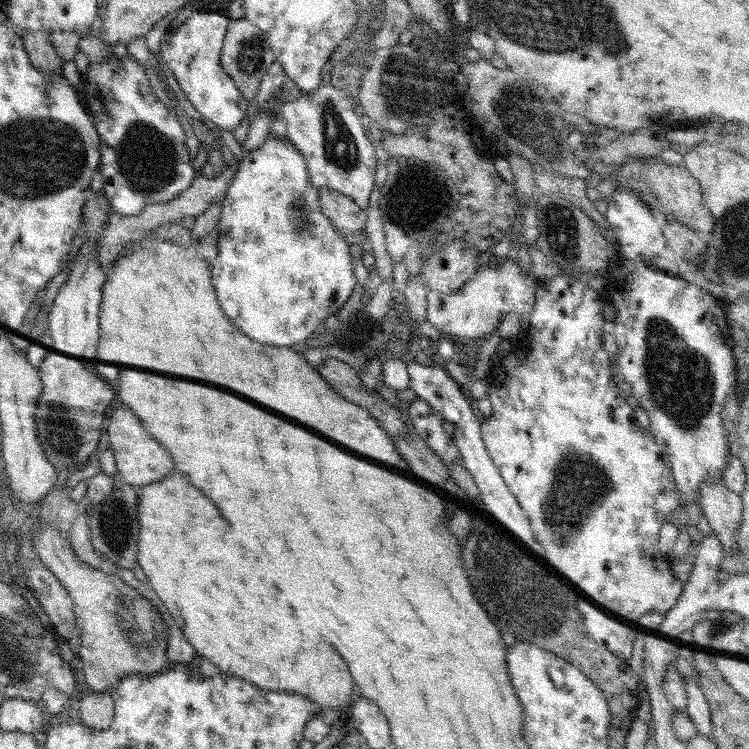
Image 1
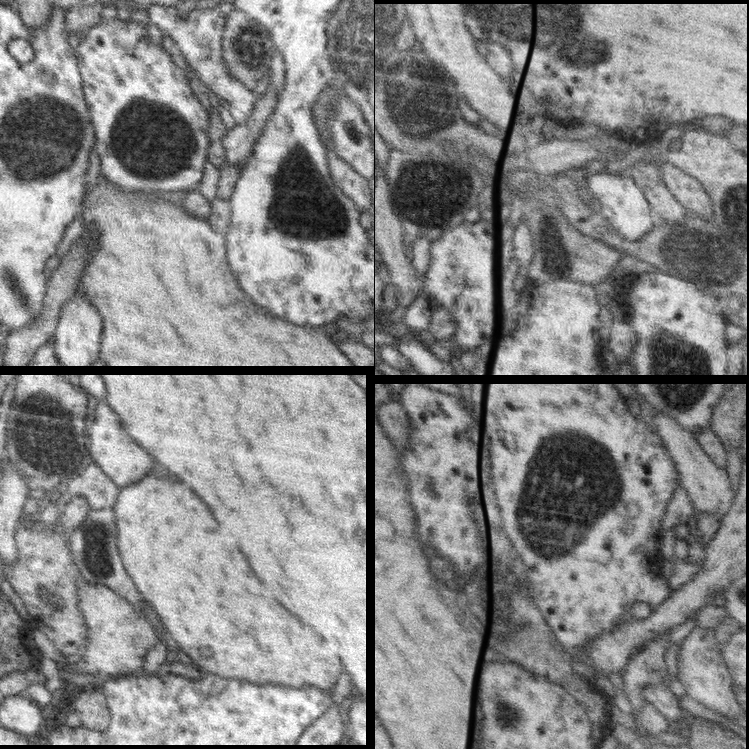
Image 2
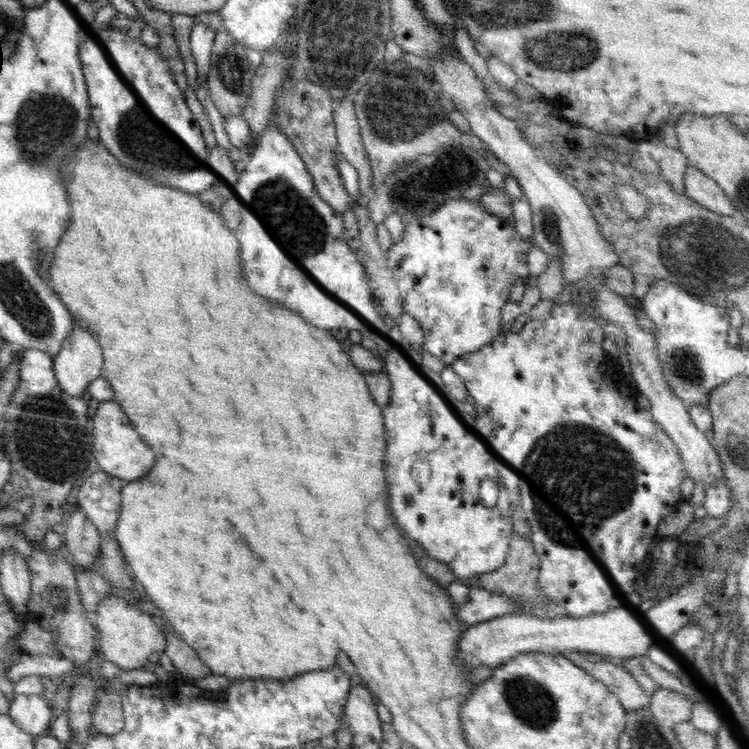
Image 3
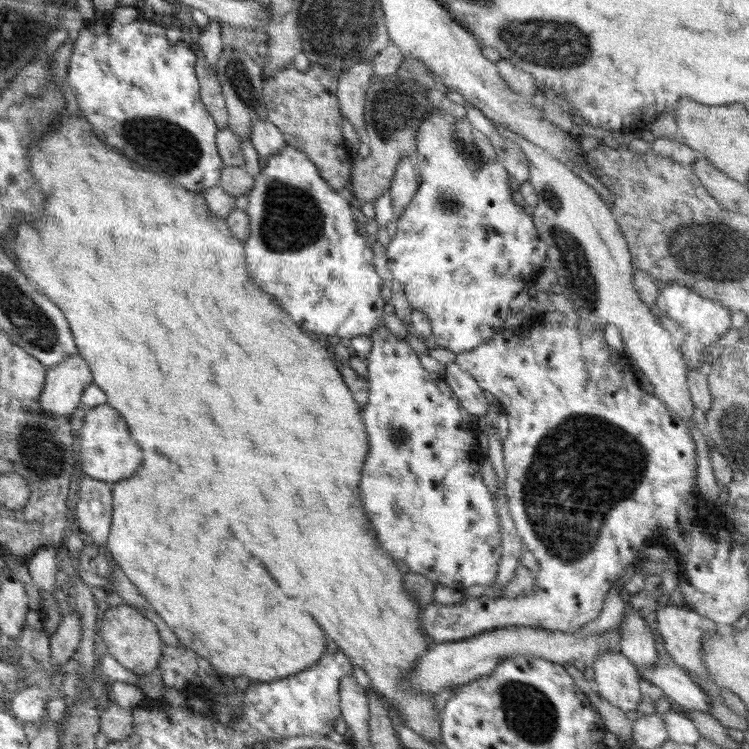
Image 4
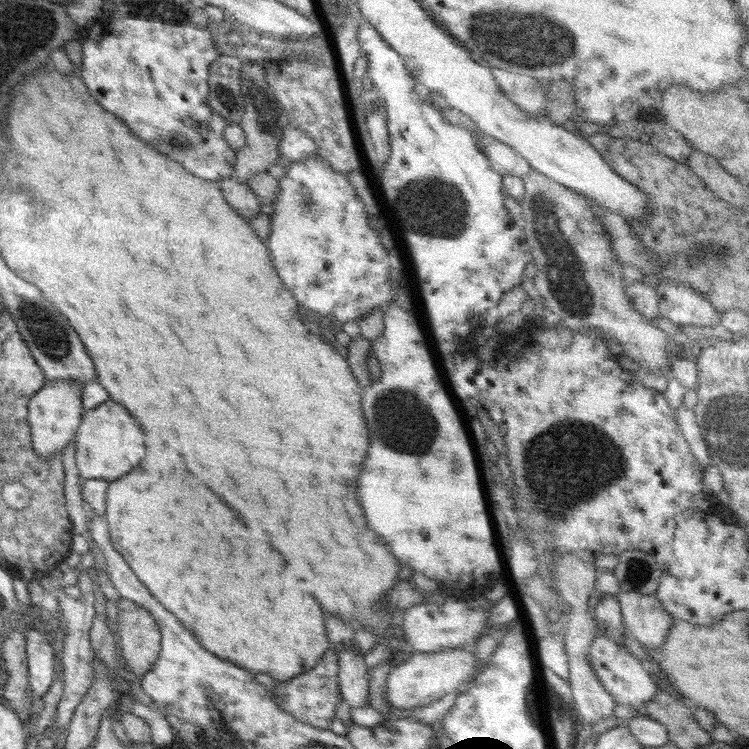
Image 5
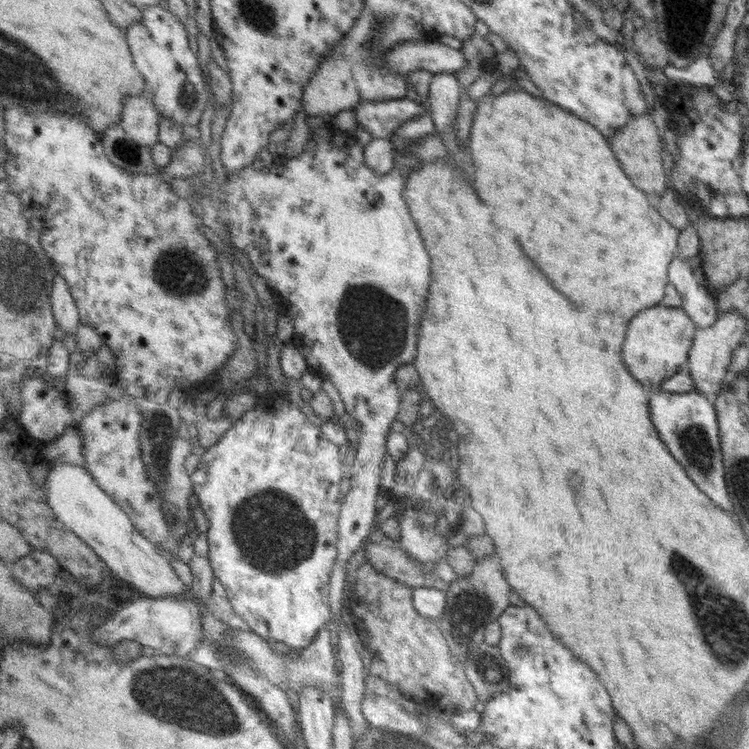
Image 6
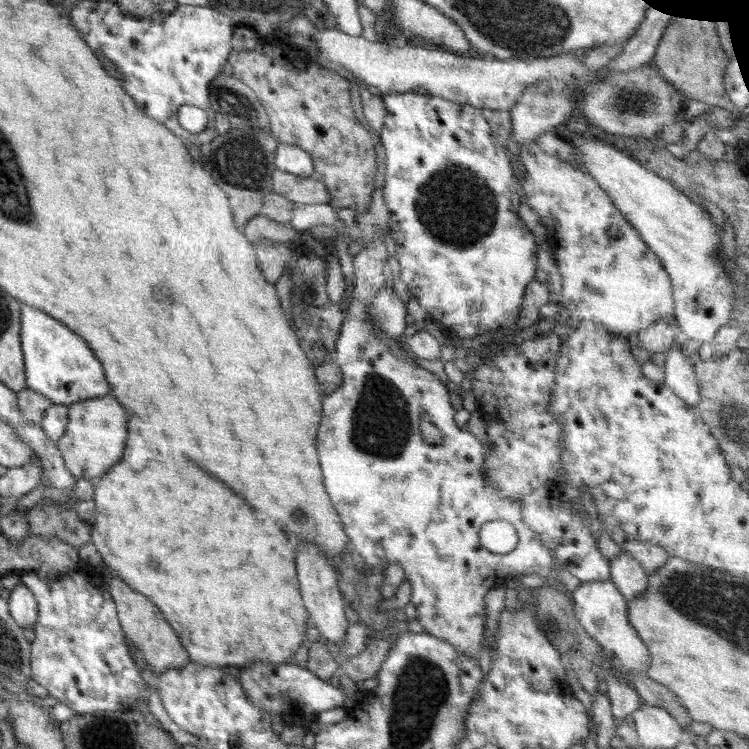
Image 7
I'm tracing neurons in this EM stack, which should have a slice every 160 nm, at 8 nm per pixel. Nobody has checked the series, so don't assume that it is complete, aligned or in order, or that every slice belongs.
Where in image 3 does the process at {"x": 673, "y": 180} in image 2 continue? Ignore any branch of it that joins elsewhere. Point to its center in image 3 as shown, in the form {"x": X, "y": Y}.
{"x": 698, "y": 187}

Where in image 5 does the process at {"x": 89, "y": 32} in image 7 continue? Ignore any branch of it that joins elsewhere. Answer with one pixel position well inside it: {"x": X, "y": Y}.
{"x": 154, "y": 75}

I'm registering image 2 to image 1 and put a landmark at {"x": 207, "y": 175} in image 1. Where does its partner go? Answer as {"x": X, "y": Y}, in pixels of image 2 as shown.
{"x": 215, "y": 159}

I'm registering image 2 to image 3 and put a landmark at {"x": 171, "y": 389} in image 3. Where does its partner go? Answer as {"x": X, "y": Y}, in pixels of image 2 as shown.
{"x": 160, "y": 389}

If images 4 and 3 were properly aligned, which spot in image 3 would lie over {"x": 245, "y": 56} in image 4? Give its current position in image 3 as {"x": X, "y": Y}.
{"x": 238, "y": 63}

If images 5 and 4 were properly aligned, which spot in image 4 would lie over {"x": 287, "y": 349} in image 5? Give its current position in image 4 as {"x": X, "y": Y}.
{"x": 274, "y": 353}

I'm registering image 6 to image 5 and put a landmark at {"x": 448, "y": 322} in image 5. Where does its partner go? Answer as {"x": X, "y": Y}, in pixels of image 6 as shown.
{"x": 272, "y": 421}

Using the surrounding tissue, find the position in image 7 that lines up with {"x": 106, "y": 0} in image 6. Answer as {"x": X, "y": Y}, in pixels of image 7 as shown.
{"x": 690, "y": 710}

